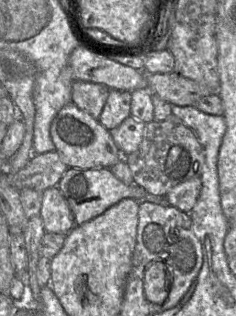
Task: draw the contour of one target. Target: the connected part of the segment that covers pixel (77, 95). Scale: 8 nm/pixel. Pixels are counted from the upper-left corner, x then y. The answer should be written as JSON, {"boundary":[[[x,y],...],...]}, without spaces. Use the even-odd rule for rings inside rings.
{"boundary":[[[74,81],[72,84],[72,102],[97,120],[109,93],[110,89],[101,84],[86,81]]]}

